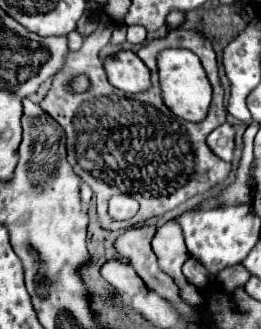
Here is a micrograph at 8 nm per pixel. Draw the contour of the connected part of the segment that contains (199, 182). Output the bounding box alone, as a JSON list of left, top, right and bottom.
[41,23,231,229]

